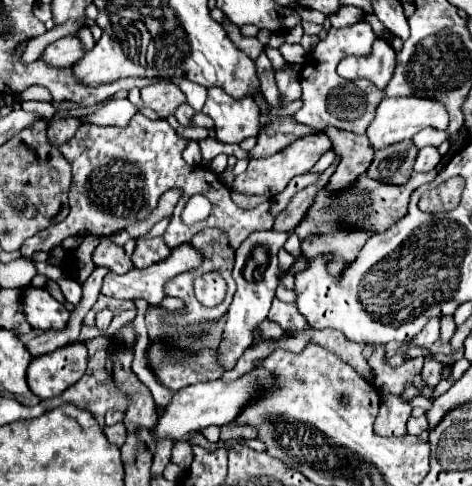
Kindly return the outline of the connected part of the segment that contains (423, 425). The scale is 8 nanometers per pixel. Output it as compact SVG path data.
M423 415L423 417L419 417L419 419L411 417L411 419L409 419L409 423L407 423L407 433L411 433L411 435L421 435L423 431L429 431L427 427L429 427L429 421L427 421L427 417L425 417L425 415Z

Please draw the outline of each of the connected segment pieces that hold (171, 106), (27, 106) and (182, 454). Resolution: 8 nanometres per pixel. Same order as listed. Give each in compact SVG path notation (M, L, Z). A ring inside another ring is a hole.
M165 81L141 89L141 97L143 97L145 105L151 107L153 111L157 111L163 119L173 115L177 111L177 107L187 101L185 93L177 85L165 83Z
M23 101L21 103L21 109L23 111L31 111L31 113L37 113L41 119L45 121L51 121L55 117L55 107L51 103L43 103L43 101Z
M177 441L173 445L173 455L171 455L171 461L177 463L179 467L183 469L189 469L191 461L193 461L193 453L191 453L191 445L187 441Z

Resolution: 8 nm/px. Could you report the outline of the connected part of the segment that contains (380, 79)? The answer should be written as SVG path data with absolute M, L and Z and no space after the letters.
M375 39L373 53L369 57L359 57L357 67L351 67L351 81L355 77L369 77L377 89L385 89L393 77L397 59L391 45L383 39Z

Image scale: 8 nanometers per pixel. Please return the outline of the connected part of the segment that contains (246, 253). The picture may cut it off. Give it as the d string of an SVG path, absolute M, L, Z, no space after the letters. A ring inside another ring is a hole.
M255 231L235 251L233 277L237 281L237 293L235 293L233 303L229 307L227 321L223 327L223 339L219 343L219 347L221 347L219 365L225 371L235 367L235 363L239 361L243 351L253 341L251 333L261 325L261 321L269 313L271 301L275 297L275 289L277 289L277 271L279 271L277 251L283 247L287 237L289 237L289 233L281 233L281 231Z

